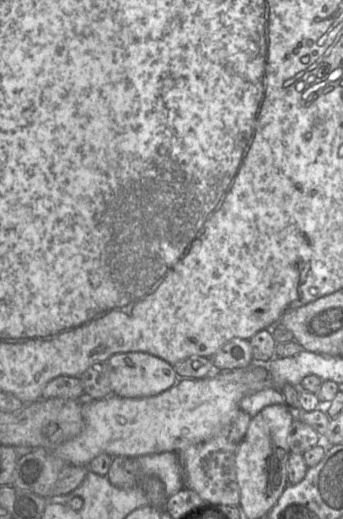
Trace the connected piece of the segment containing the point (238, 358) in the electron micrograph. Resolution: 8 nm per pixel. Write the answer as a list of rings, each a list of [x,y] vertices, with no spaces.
[[[233,338],[222,345],[210,358],[215,371],[246,368],[254,363],[249,340]]]

